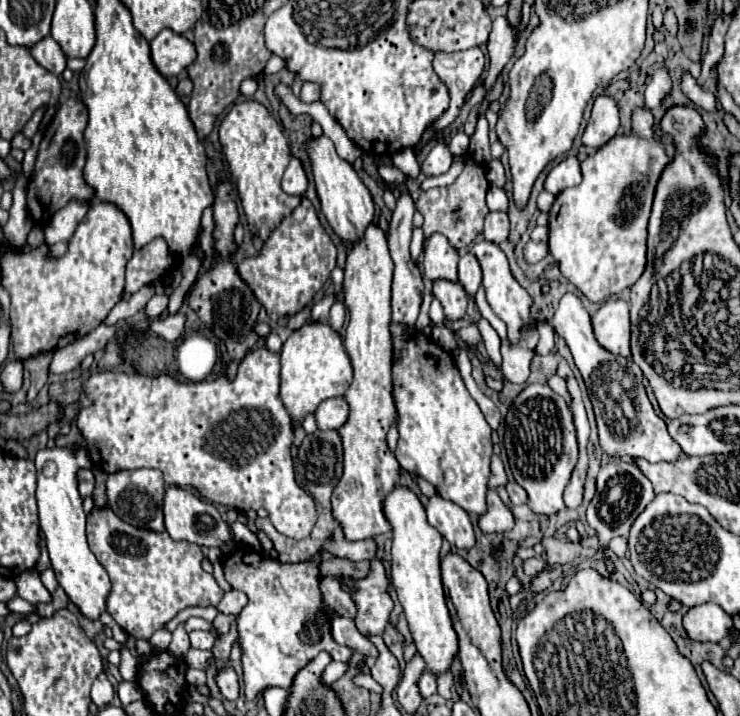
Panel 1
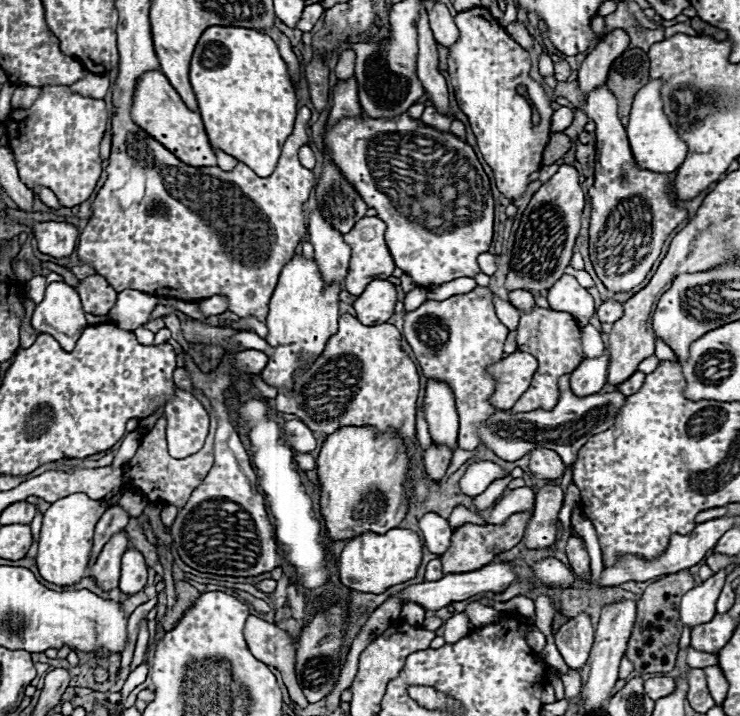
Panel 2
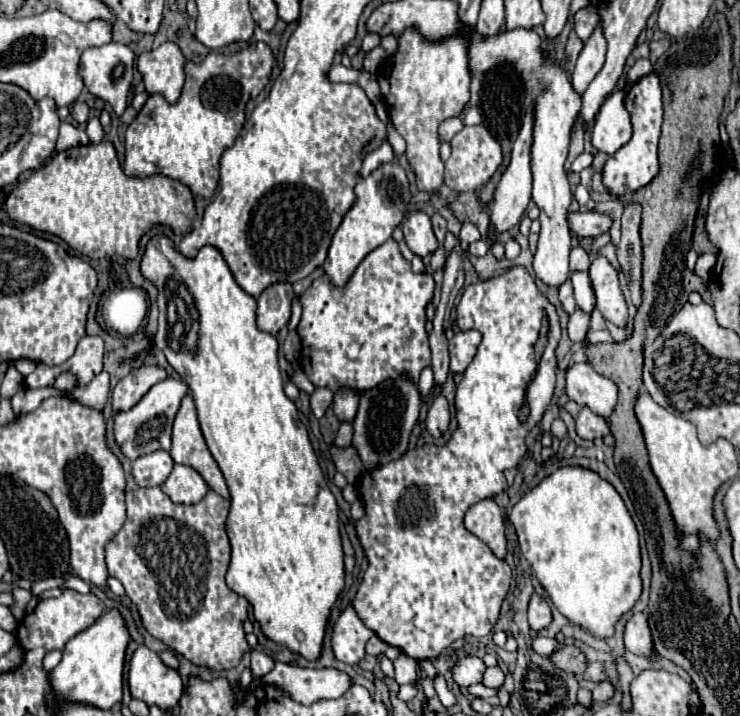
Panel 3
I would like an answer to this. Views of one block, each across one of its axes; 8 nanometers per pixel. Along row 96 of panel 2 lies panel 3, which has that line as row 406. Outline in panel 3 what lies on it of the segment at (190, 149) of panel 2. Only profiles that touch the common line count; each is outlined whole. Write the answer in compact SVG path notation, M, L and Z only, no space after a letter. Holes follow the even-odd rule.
M166 378L156 382L144 398L132 406L128 412L118 412L114 420L114 432L116 432L116 442L122 448L122 452L130 458L136 460L138 456L156 452L156 450L170 450L170 434L172 434L172 422L174 416L180 408L182 398L188 394L188 384L176 378Z

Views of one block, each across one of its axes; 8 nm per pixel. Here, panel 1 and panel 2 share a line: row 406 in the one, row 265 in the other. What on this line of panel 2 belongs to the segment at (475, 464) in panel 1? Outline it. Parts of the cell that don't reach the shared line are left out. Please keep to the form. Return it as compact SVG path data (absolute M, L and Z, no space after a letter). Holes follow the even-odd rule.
M366 114L362 118L340 120L334 128L324 132L326 148L330 150L334 164L354 184L364 202L378 210L378 218L386 222L386 242L398 268L402 268L414 284L434 288L454 278L474 278L480 274L478 256L488 252L494 232L494 200L490 180L476 158L476 152L450 132L434 132L434 128L422 130L420 120L408 118L408 114L394 120L374 120Z

